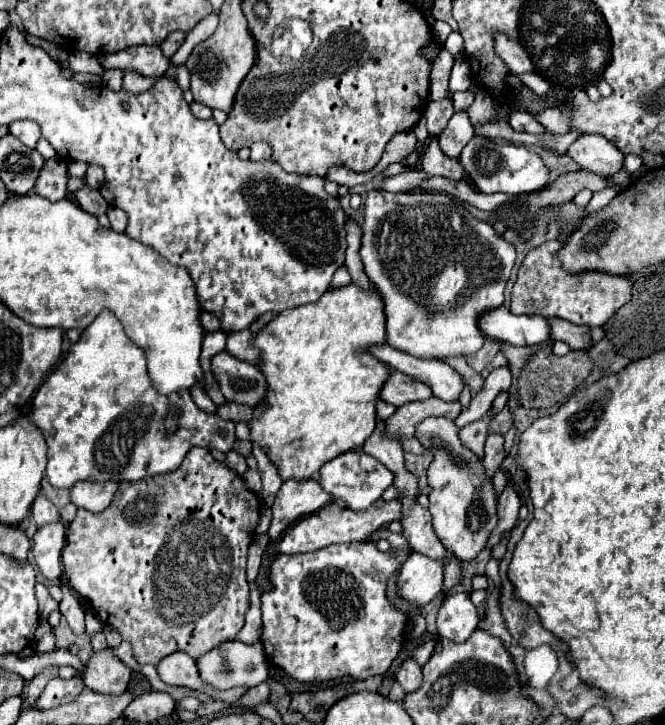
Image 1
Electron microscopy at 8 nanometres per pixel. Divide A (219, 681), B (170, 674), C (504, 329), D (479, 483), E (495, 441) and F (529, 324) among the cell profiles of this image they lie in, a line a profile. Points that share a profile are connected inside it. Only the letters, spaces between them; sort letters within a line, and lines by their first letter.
A
B
C F
D
E

